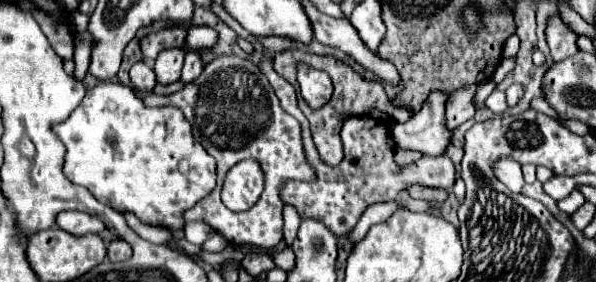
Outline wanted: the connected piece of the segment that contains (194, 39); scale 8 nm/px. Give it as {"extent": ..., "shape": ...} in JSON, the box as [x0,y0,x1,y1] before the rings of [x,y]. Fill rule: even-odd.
{"extent":[187,25,217,49],"shape":[[[193,25],[189,29],[187,43],[191,49],[199,49],[201,45],[217,45],[217,31],[209,25]]]}

